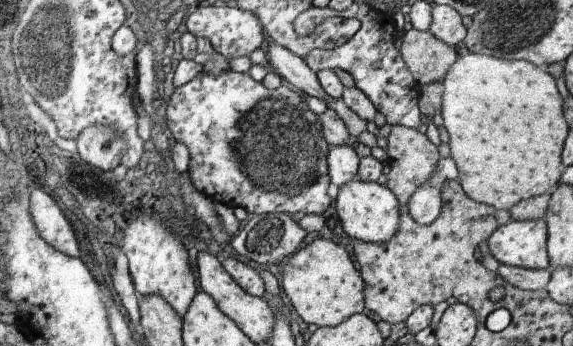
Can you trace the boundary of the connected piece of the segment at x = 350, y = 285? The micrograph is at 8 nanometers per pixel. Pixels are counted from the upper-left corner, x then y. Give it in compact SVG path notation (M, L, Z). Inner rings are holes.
M323 237L297 250L281 267L282 288L302 321L318 327L335 327L364 310L365 286L348 252Z

